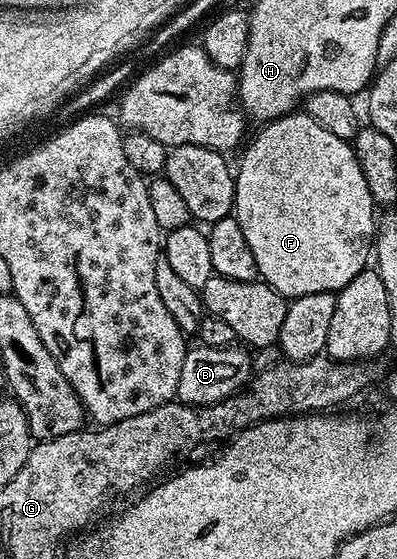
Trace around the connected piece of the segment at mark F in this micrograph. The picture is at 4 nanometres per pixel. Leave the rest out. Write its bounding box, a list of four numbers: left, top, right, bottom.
[233,110,375,298]

